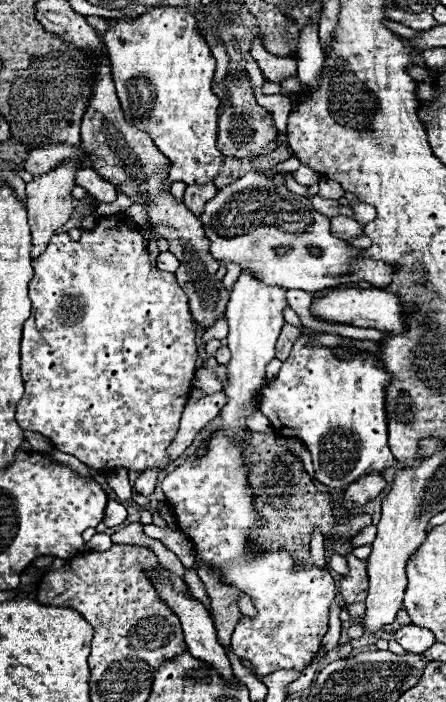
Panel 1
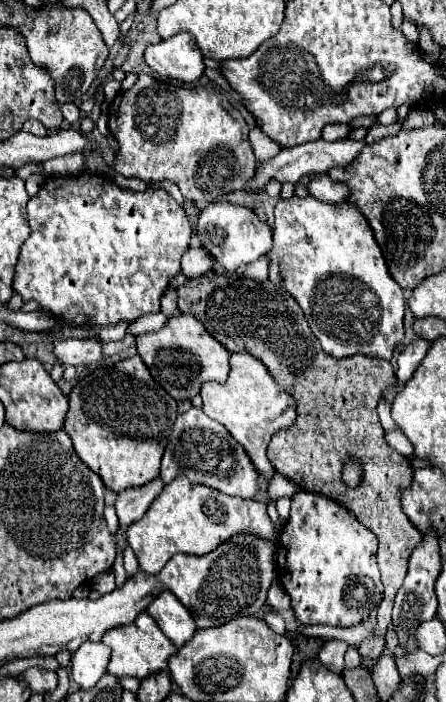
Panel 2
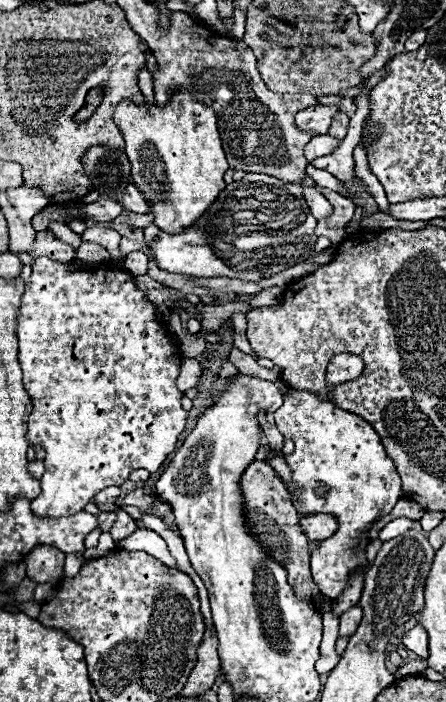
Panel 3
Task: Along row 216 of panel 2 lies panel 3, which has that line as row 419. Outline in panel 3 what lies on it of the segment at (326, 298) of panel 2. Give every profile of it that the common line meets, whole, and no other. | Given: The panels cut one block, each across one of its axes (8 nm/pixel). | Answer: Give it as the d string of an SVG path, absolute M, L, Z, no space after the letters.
M290 388L274 418L278 430L296 446L290 456L284 456L292 470L292 482L302 488L298 500L292 500L296 510L300 514L334 514L338 520L336 534L322 540L310 558L312 576L320 592L336 598L346 588L350 574L368 566L364 550L370 538L366 532L374 520L390 514L402 498L400 476L374 428L354 412L338 408L332 400Z

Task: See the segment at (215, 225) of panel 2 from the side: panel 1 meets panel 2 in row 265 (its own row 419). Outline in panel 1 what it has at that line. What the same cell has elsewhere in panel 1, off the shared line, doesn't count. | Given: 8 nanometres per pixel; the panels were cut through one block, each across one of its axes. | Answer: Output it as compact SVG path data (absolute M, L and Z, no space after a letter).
M242 272L238 282L234 284L232 292L230 292L230 302L226 308L226 320L230 326L228 332L228 348L232 352L230 362L226 364L228 376L224 382L224 394L228 398L226 406L220 410L220 418L222 424L218 430L212 432L206 448L202 452L190 454L172 474L168 474L162 480L162 490L168 498L168 502L172 504L174 516L178 520L178 530L188 536L194 542L194 552L196 552L196 564L206 562L210 568L220 570L220 578L224 584L236 586L238 590L246 592L258 614L256 616L244 616L234 634L232 634L232 644L230 648L234 650L234 654L238 658L250 660L252 662L252 672L258 678L264 678L276 670L302 670L306 668L316 652L320 650L320 642L324 638L324 634L328 632L328 608L334 600L336 594L336 586L334 586L334 578L328 574L326 568L298 568L296 562L292 560L292 556L286 550L272 550L272 552L260 552L256 548L250 546L250 532L262 526L262 518L258 516L256 508L252 506L252 488L248 484L248 464L244 462L244 454L242 454L242 432L248 432L246 420L258 410L258 398L260 398L260 390L266 386L266 366L270 360L274 360L274 346L278 340L278 334L284 326L284 316L282 310L286 306L286 298L284 298L284 288L276 288L276 286L266 286L260 280L256 280L254 276Z

